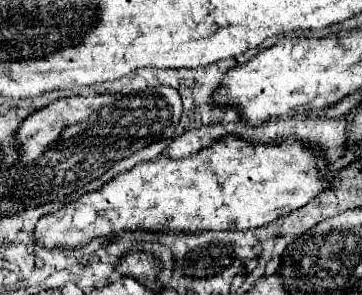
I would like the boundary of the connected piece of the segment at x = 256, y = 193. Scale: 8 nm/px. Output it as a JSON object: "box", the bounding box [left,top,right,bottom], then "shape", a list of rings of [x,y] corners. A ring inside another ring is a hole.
{"box":[34,135,334,249],"shape":[[[226,135],[216,141],[212,147],[186,157],[186,159],[168,159],[162,157],[158,161],[146,161],[136,165],[130,171],[116,175],[102,189],[86,193],[72,203],[64,205],[60,211],[52,215],[44,215],[36,229],[34,239],[40,247],[62,247],[76,249],[88,245],[96,237],[116,237],[120,231],[150,231],[150,233],[202,233],[202,231],[246,231],[264,227],[300,207],[304,207],[310,199],[314,199],[334,173],[328,173],[326,179],[318,177],[318,167],[322,159],[318,153],[308,151],[300,141],[288,139],[284,143],[274,145],[252,145],[240,137]]]}

